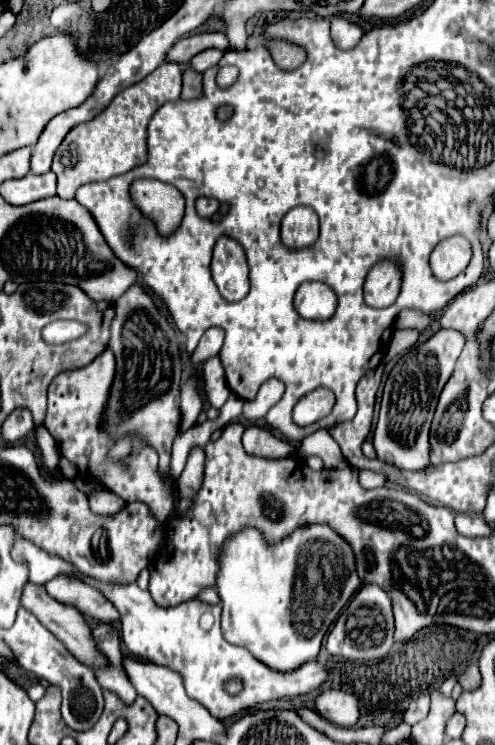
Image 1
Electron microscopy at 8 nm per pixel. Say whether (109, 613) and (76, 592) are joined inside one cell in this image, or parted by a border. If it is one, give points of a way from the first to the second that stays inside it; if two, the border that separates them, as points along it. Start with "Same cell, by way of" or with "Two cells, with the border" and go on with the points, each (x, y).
Same cell, by way of (92, 608)

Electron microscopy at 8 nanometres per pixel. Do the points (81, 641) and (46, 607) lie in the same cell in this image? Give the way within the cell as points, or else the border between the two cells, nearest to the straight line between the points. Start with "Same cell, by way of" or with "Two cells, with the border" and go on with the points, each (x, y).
Same cell, by way of (81, 639)

